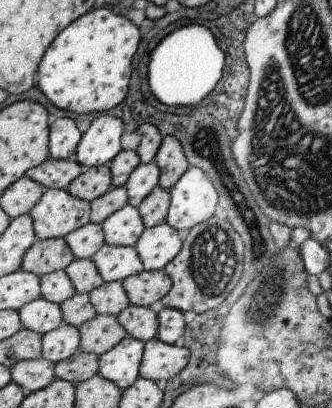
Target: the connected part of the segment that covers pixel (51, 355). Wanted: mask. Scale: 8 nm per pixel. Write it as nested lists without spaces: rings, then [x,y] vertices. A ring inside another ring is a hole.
[[[62,323],[41,336],[40,357],[53,363],[67,359],[78,348],[78,339],[77,328]]]

